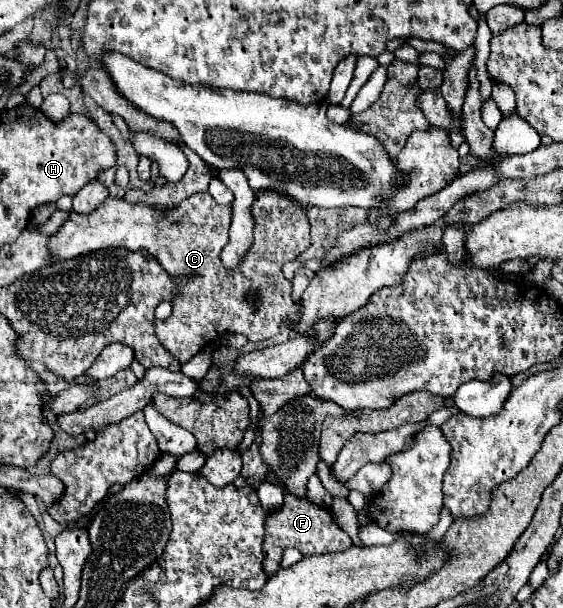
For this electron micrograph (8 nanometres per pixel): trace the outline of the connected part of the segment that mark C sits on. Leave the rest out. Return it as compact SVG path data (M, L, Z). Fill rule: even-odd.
M263 191L255 193L253 217L253 243L235 269L225 269L221 263L221 251L229 241L231 207L217 205L209 193L195 193L167 213L159 213L149 205L129 205L123 199L105 199L91 213L71 211L61 229L49 239L49 253L53 261L59 261L111 247L147 249L177 285L177 297L171 301L173 311L165 321L155 319L155 335L183 365L225 333L241 333L259 343L277 335L283 319L289 327L297 323L299 305L291 301L291 281L285 279L281 267L309 247L307 215L285 195ZM249 289L261 291L257 307L247 301Z

